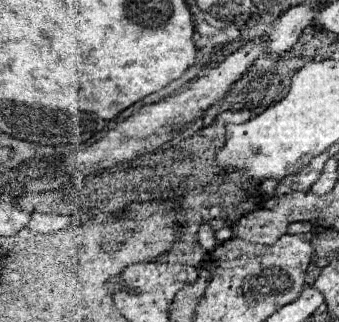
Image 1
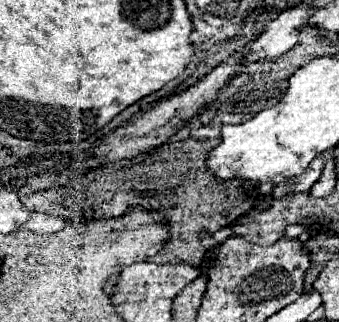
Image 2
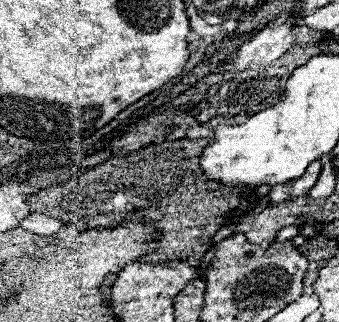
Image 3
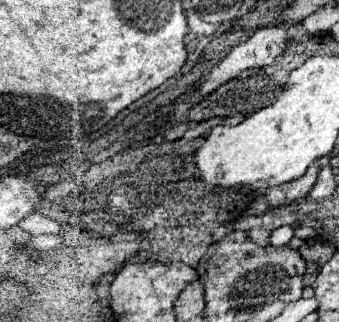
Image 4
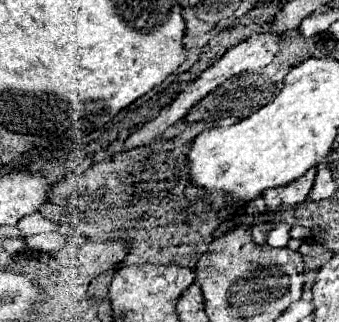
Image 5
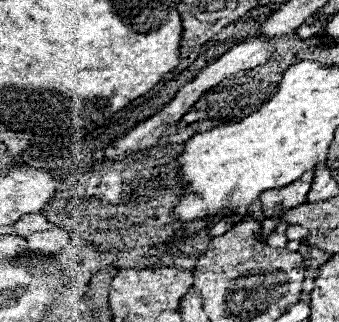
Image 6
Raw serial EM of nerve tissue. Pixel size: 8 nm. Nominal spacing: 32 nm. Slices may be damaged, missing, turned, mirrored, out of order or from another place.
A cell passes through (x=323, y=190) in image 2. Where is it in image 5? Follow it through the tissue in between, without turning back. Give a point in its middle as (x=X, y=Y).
(x=325, y=187)

